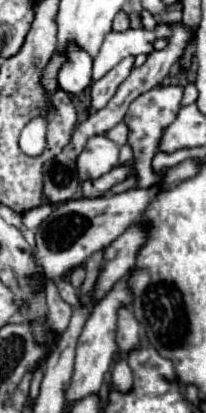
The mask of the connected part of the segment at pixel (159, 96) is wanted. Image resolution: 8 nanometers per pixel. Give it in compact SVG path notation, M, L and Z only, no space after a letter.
M156 86L154 90L148 90L144 94L140 94L128 108L128 114L124 118L124 122L130 128L130 136L128 136L128 144L134 150L134 172L138 174L138 186L152 186L154 182L160 180L160 174L152 172L152 156L158 152L158 142L160 136L164 132L164 128L174 122L178 110L180 110L180 100L182 100L182 88L180 86Z

